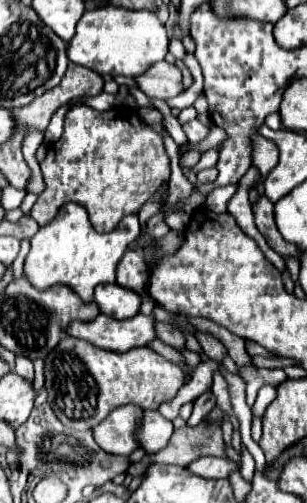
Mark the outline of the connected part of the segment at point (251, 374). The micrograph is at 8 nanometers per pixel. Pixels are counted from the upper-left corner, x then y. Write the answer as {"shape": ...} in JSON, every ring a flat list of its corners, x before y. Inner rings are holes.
{"shape":[[245,364,245,366,237,366,237,370,247,386,247,404,255,402,257,390,261,386,265,386,265,384,275,386,275,384,280,384,287,379,287,375,282,369,255,368,251,364]]}

